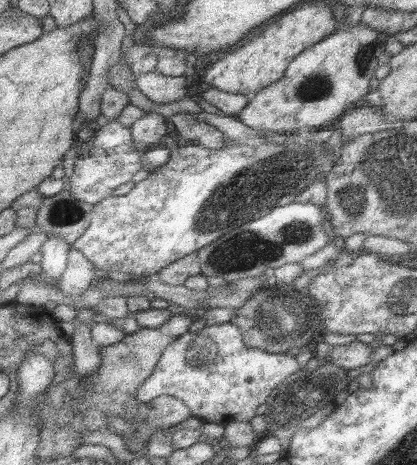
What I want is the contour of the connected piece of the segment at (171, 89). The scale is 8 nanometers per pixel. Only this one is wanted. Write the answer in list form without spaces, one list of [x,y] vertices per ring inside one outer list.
[[[153,70],[134,78],[134,84],[148,100],[158,104],[178,101],[188,94],[188,84],[182,75],[163,76]]]

